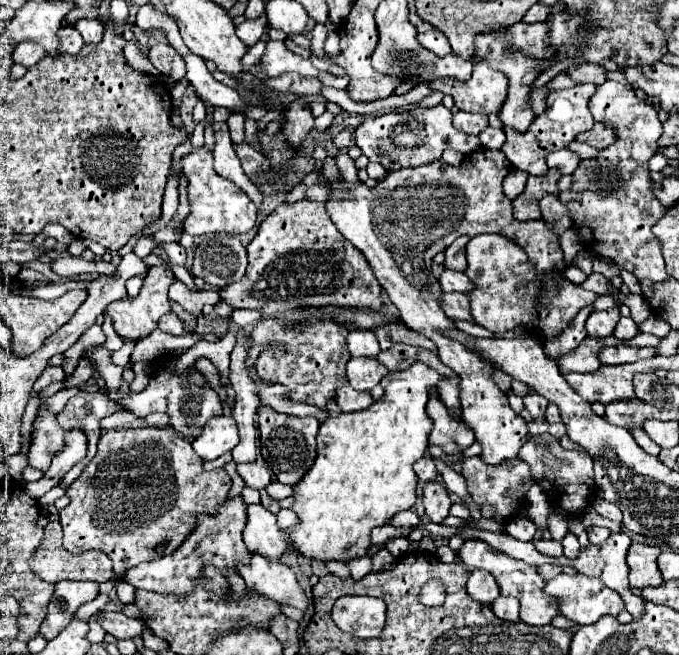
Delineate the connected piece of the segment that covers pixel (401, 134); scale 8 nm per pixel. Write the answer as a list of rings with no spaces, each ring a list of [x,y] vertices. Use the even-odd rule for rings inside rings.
[[[444,105],[432,109],[416,107],[414,111],[408,113],[368,117],[362,125],[356,127],[354,143],[370,161],[380,163],[388,173],[404,167],[416,167],[438,161],[446,149],[456,149],[462,155],[468,155],[470,151],[478,151],[478,147],[482,147],[476,135],[462,133],[452,125],[452,111],[446,109]]]

